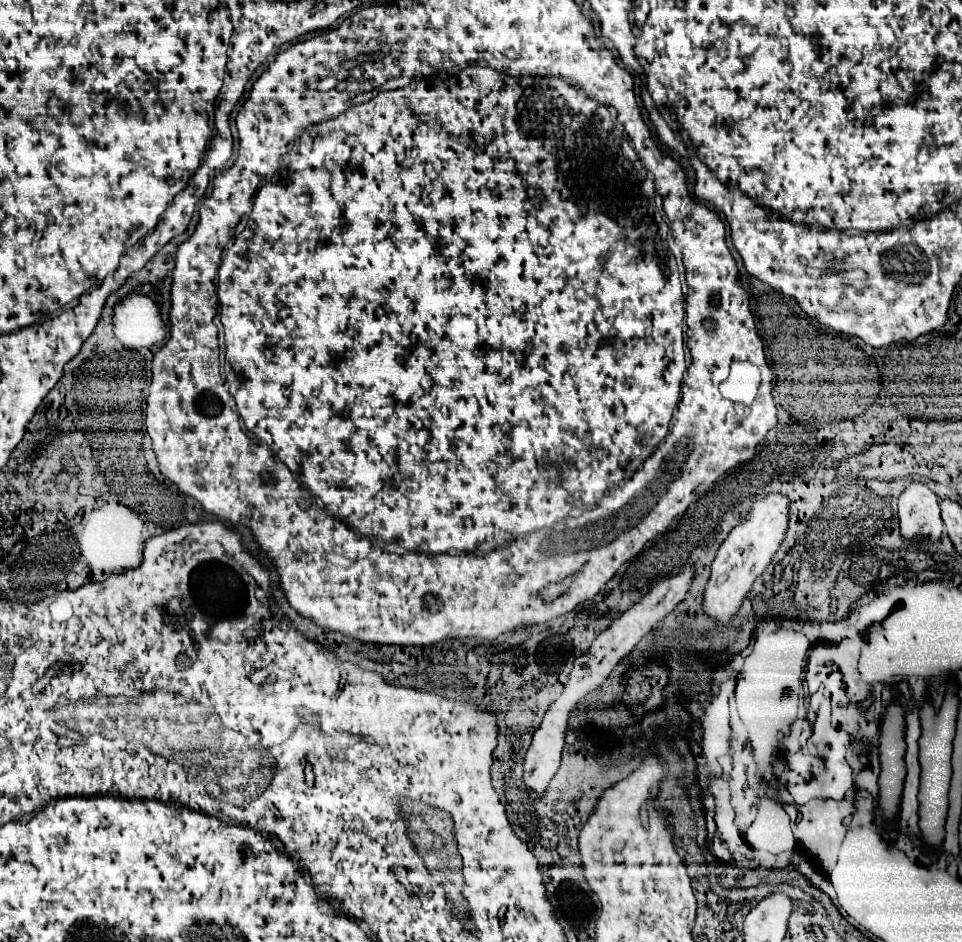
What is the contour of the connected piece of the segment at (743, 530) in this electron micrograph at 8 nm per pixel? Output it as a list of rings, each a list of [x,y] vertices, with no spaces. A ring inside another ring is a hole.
[[[775,491],[767,493],[763,499],[753,501],[751,511],[747,517],[735,525],[729,533],[729,537],[723,541],[723,545],[717,551],[717,557],[711,567],[711,579],[705,587],[705,613],[729,621],[741,607],[745,595],[749,593],[753,581],[765,571],[765,567],[771,563],[773,555],[777,553],[781,541],[785,539],[787,525],[789,523],[789,497]]]

